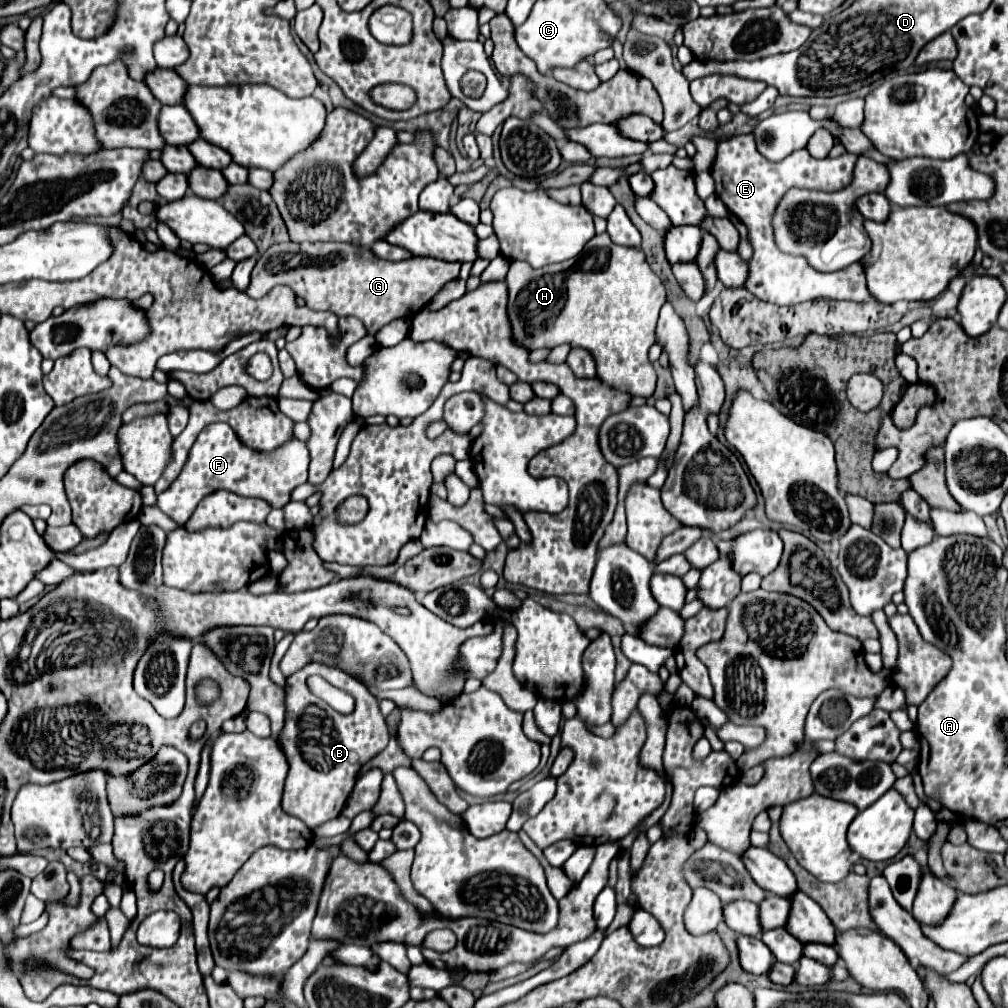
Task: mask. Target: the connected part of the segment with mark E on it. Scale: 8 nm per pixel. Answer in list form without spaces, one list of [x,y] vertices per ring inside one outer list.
[[[750,133],[736,135],[728,141],[718,143],[718,155],[712,165],[716,195],[748,229],[748,241],[754,253],[752,253],[752,259],[748,261],[748,279],[744,287],[750,293],[754,293],[758,299],[776,303],[776,305],[798,305],[802,301],[812,301],[820,297],[854,299],[854,301],[870,299],[870,293],[866,293],[866,279],[860,263],[854,263],[834,273],[822,273],[822,271],[810,269],[804,257],[790,257],[786,253],[778,253],[774,245],[774,235],[770,229],[770,215],[774,215],[774,205],[778,205],[778,197],[782,197],[782,193],[786,193],[790,187],[822,189],[822,191],[842,189],[852,181],[856,159],[858,157],[852,153],[842,153],[836,159],[830,159],[830,157],[814,159],[806,149],[800,149],[790,153],[786,159],[778,163],[770,163],[758,153]]]

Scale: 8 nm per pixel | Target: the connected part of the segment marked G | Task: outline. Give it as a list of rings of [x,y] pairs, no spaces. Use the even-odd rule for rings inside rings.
[[[288,241],[288,243],[276,243],[264,255],[260,255],[250,277],[250,285],[244,293],[252,299],[260,299],[272,287],[288,285],[296,291],[298,297],[306,301],[306,307],[314,311],[332,311],[338,317],[344,317],[344,315],[358,317],[366,325],[368,333],[376,335],[384,325],[388,325],[388,321],[404,319],[412,315],[414,311],[418,313],[420,309],[424,309],[430,303],[430,299],[448,281],[454,281],[458,277],[460,265],[462,263],[458,261],[450,263],[450,261],[442,261],[434,257],[412,257],[412,259],[394,263],[394,261],[384,261],[376,257],[370,247],[358,247],[350,243],[292,243]]]

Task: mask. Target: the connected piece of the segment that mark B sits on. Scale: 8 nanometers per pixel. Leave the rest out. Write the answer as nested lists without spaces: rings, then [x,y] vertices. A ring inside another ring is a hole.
[[[308,663],[286,679],[286,723],[278,741],[290,769],[282,795],[282,809],[292,817],[302,819],[310,829],[338,817],[354,789],[360,767],[378,755],[388,745],[388,739],[390,733],[386,719],[380,713],[378,699],[372,697],[360,681],[354,681],[354,677],[346,675],[338,667]],[[310,675],[326,675],[328,683],[348,691],[356,699],[356,709],[350,715],[336,713],[308,689],[306,679]],[[308,739],[314,739],[314,743],[308,743]]]

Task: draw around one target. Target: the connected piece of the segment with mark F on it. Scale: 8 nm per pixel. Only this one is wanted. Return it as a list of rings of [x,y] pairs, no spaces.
[[[212,423],[202,429],[188,455],[188,461],[178,479],[158,495],[158,507],[176,523],[184,525],[194,513],[202,497],[226,489],[242,497],[264,499],[272,509],[280,509],[290,503],[294,487],[308,479],[308,449],[302,441],[286,441],[270,453],[260,453],[246,447],[228,423]]]

